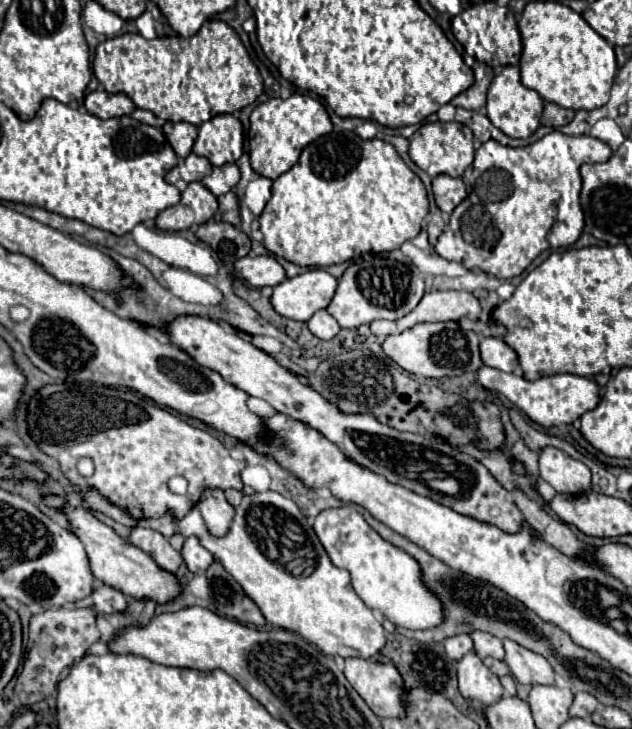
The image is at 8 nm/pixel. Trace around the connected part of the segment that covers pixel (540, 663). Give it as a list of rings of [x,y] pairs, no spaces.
[[[502,640],[504,644],[504,662],[510,666],[512,676],[520,684],[554,684],[554,672],[546,658],[534,654],[532,650],[522,648],[512,640]]]

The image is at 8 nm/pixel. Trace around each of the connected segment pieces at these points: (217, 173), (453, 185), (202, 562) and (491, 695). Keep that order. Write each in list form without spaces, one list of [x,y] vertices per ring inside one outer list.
[[[224,164],[218,168],[212,168],[212,172],[202,180],[202,184],[214,194],[214,196],[222,196],[226,192],[230,192],[240,180],[240,170],[236,164]]]
[[[440,174],[432,180],[432,192],[438,208],[448,214],[466,198],[464,182],[460,178],[452,178],[446,174]]]
[[[194,536],[186,538],[184,548],[182,548],[182,558],[184,558],[188,570],[194,574],[206,574],[208,566],[214,562],[212,554],[206,548],[202,548],[198,538],[194,538]]]
[[[468,652],[458,660],[458,684],[464,698],[476,698],[482,704],[492,704],[504,696],[500,678],[476,652]]]

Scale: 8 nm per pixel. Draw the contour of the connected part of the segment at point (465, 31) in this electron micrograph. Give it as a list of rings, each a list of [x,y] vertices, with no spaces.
[[[496,2],[471,4],[468,10],[452,19],[452,32],[456,40],[463,46],[464,52],[479,62],[484,62],[492,68],[496,66],[516,66],[522,52],[520,32],[514,20],[514,14],[506,6],[498,6]]]

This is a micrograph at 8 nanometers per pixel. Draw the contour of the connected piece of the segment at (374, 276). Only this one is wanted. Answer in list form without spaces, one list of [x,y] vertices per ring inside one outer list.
[[[374,256],[372,260],[354,262],[346,268],[344,276],[338,280],[336,294],[328,304],[328,312],[336,318],[342,328],[358,328],[362,324],[370,324],[378,318],[398,320],[412,312],[424,296],[424,280],[410,266],[386,258]]]

